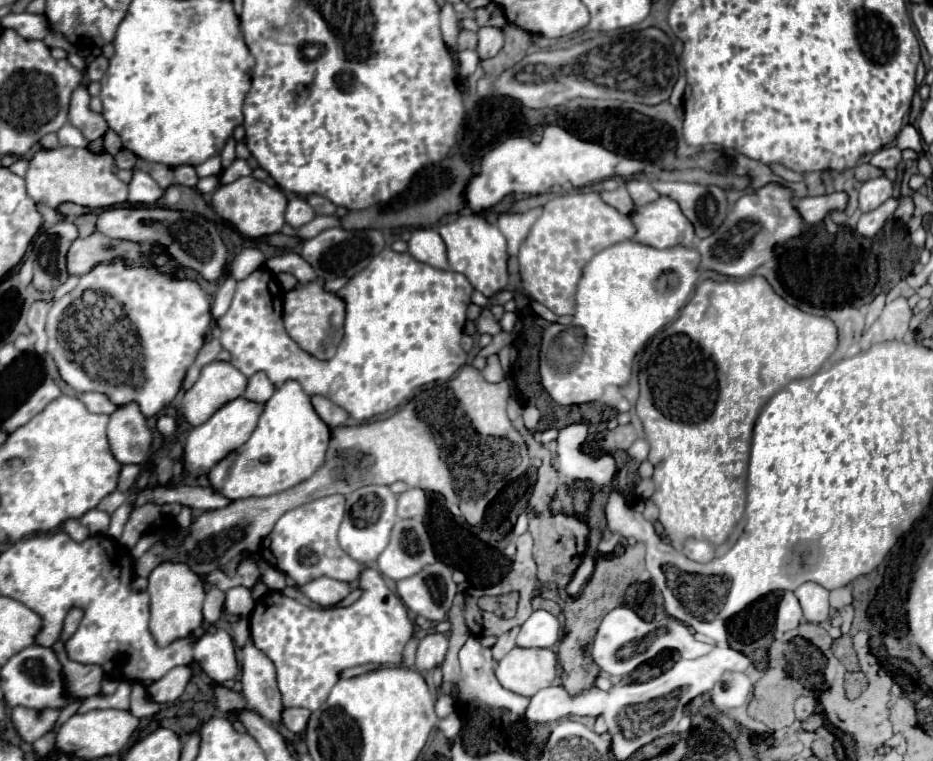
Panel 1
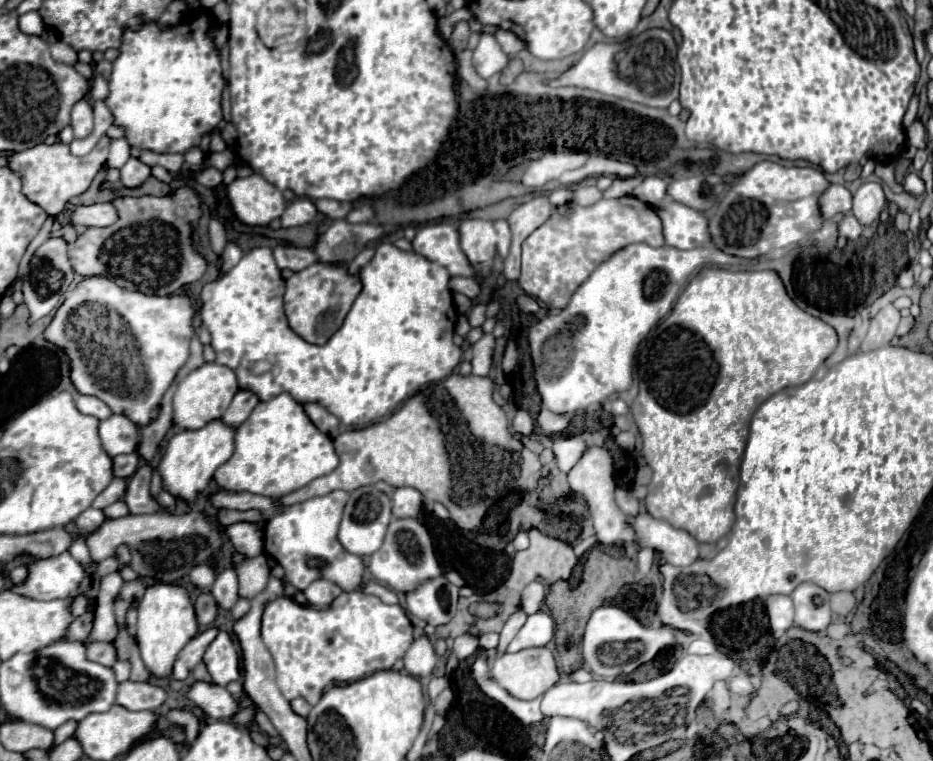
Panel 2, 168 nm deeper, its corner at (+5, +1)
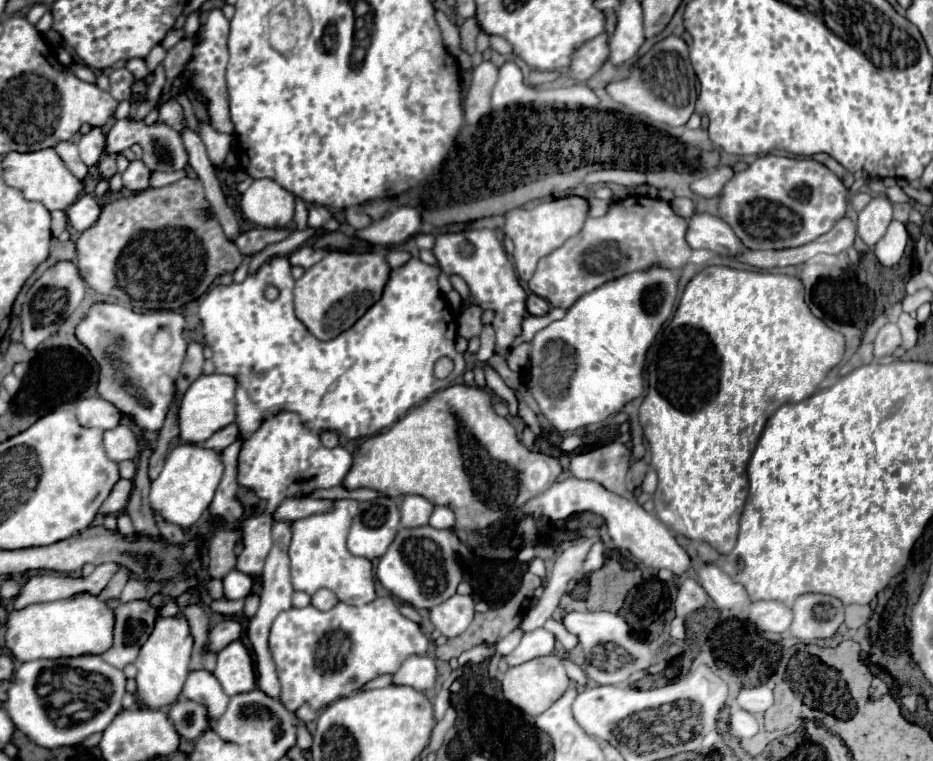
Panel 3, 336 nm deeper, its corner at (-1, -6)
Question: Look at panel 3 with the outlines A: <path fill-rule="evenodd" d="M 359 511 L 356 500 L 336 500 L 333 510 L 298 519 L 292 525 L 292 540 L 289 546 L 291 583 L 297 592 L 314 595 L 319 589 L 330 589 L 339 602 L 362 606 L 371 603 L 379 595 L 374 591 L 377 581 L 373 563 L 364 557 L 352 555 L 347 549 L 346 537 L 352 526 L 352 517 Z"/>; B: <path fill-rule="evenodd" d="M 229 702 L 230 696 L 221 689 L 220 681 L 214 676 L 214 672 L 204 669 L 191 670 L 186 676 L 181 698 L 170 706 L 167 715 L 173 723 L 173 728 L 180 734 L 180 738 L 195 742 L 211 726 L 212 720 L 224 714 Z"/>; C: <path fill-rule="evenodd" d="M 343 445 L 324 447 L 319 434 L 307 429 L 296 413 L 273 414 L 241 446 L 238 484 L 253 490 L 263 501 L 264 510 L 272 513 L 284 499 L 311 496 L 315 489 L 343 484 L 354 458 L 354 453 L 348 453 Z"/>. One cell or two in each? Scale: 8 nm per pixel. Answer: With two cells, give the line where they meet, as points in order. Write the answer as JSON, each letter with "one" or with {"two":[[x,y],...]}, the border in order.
{"A":"one","B":{"two":[[181,698],[185,697],[200,702],[207,709],[208,715],[212,719]]},"C":"one"}

